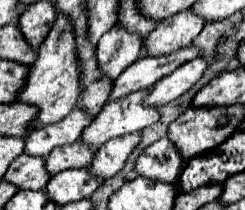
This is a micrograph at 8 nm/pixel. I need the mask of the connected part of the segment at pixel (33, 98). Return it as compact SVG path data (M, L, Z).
M64 16L56 18L50 34L40 44L36 54L38 54L38 58L28 68L26 82L16 94L16 102L32 104L32 106L38 108L38 114L30 124L32 130L44 128L44 126L50 126L50 124L62 120L68 112L72 112L72 108L76 106L76 100L80 96L80 82L78 82L80 72L78 72L78 66L76 66L74 32L72 32L72 24L68 20L64 20Z

